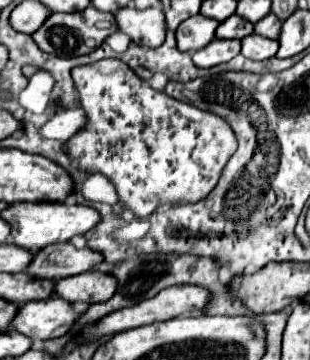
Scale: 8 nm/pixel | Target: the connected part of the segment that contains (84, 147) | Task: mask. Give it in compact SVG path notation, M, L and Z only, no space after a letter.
M102 59L92 65L76 67L72 77L88 117L88 127L66 143L70 157L80 161L80 169L106 175L116 185L124 209L142 219L154 213L158 207L196 203L216 187L224 165L238 147L234 131L222 117L182 103L164 91L154 91L144 79L140 79L126 63L118 59Z

